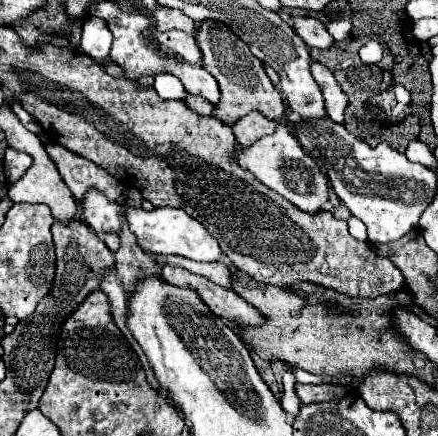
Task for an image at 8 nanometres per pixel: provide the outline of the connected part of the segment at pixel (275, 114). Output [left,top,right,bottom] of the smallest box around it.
[196,23,284,125]

